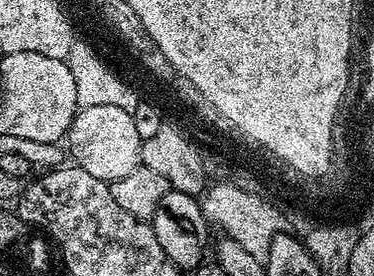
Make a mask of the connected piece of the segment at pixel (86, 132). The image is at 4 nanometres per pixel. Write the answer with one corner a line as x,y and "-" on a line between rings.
91,106
73,116
67,133
67,150
74,165
110,184
140,167
141,141
132,113
119,106

